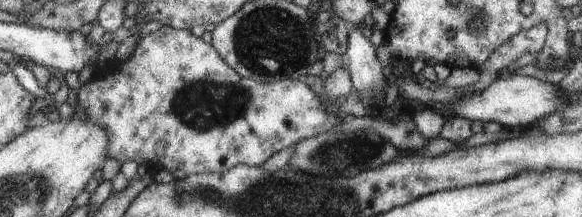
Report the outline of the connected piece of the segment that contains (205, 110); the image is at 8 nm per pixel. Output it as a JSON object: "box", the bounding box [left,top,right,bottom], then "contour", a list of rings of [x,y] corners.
{"box":[76,25,430,179],"contour":[[[165,25],[141,36],[129,59],[114,63],[99,75],[95,73],[92,79],[80,85],[76,95],[87,120],[106,130],[110,138],[106,145],[108,158],[122,163],[133,160],[137,164],[157,165],[168,171],[173,179],[191,174],[225,172],[235,164],[260,166],[275,152],[325,132],[375,132],[399,152],[417,152],[430,140],[419,133],[413,116],[400,108],[392,122],[374,118],[369,112],[356,117],[335,112],[334,108],[328,110],[305,82],[286,78],[272,84],[259,84],[251,78],[244,78],[227,65],[210,43],[193,36],[190,30]]]}

